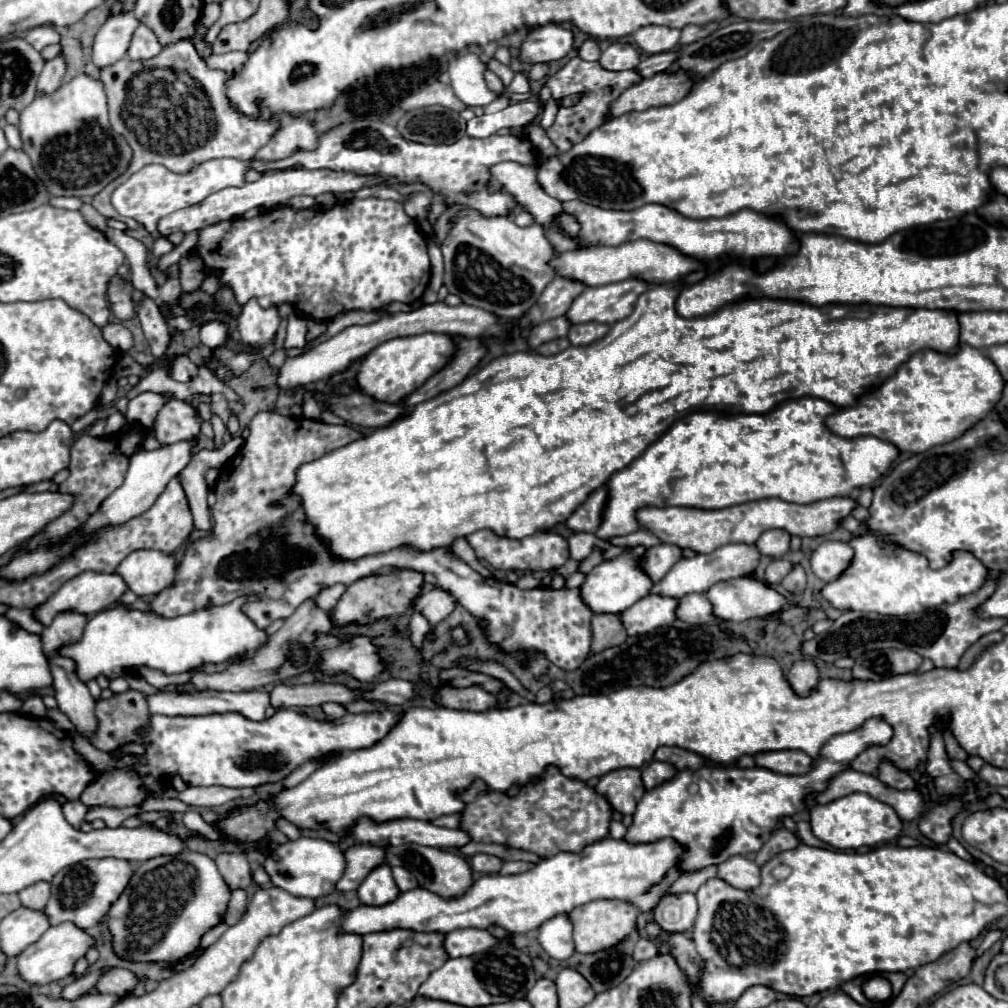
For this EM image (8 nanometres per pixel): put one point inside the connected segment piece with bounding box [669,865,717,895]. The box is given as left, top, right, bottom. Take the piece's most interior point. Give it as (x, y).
(690, 881)

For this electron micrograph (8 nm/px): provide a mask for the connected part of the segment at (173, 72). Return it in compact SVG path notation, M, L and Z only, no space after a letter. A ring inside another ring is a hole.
M179 41L171 47L165 47L157 57L147 61L131 61L129 57L125 57L101 69L99 79L103 81L107 91L111 127L131 145L133 161L121 177L111 181L107 189L93 197L93 207L105 217L129 221L131 229L141 229L143 225L133 219L123 219L109 201L111 193L123 181L127 181L127 177L151 163L165 165L175 173L189 173L199 163L215 157L249 161L277 133L281 121L297 117L289 113L273 113L269 117L249 117L245 113L239 113L239 109L231 105L225 93L227 81L231 77L233 73L207 67L191 41ZM171 99L181 99L181 117L175 113L175 105Z

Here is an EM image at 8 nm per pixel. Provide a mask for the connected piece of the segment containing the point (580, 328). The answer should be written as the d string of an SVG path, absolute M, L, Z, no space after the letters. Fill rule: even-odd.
M591 321L591 323L579 323L579 325L573 325L567 337L569 337L571 345L589 345L589 343L597 341L599 337L603 337L607 331L609 331L609 325Z

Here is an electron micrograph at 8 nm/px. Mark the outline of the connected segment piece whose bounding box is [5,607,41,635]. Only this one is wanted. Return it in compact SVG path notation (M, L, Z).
M9 609L7 613L5 613L5 617L7 619L11 619L13 623L17 623L17 625L21 625L23 629L27 629L29 633L41 633L41 629L39 629L39 621L33 617L33 609Z

